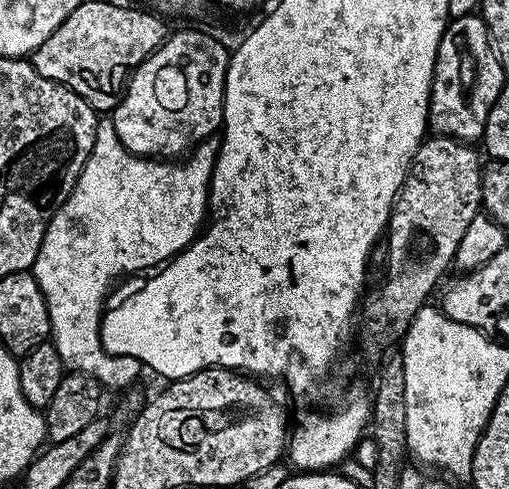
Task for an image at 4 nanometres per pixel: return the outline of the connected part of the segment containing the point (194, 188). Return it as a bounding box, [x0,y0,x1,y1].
[32,119,218,390]

